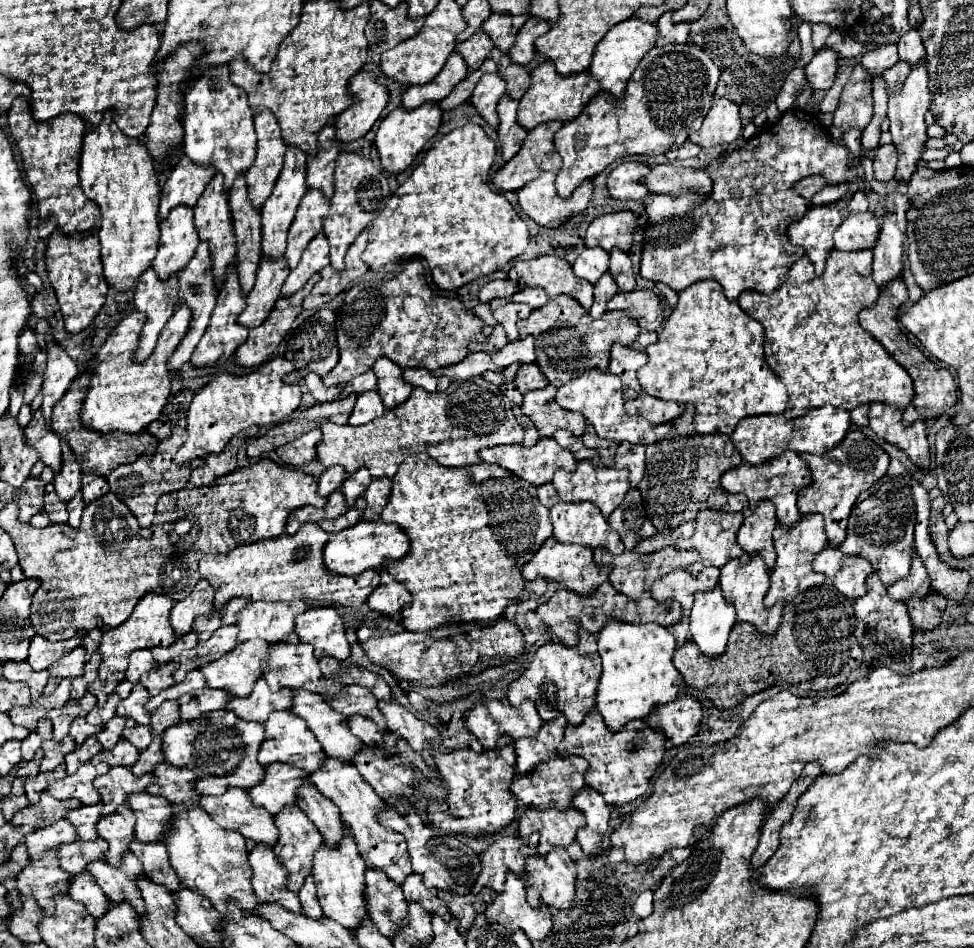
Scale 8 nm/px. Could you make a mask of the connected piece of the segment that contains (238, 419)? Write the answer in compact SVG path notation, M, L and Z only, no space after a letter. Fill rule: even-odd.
M273 357L265 363L265 371L253 371L249 375L223 373L213 377L205 387L201 387L187 411L187 441L177 451L177 463L185 463L195 457L205 457L209 453L221 453L227 441L241 429L251 425L275 425L285 421L301 403L299 385L283 383L283 375L291 373L295 365L285 357Z

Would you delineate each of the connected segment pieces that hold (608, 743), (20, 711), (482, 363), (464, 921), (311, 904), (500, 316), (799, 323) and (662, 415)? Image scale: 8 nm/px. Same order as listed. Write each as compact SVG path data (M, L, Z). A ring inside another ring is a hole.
M589 711L581 725L567 725L561 741L561 755L579 755L589 761L585 783L597 789L609 805L625 805L643 797L649 779L663 759L663 751L665 735L651 729L645 719L633 719L625 723L621 731L613 733L597 711Z
M31 703L27 707L13 707L7 711L7 715L11 717L11 721L15 725L21 725L21 727L27 727L29 731L33 731L37 727L37 721L47 715L47 709L43 709L39 703Z
M469 353L463 361L449 365L449 367L441 367L439 371L435 371L437 375L447 375L451 379L459 379L459 377L473 377L473 375L481 375L483 371L491 369L493 361L489 353Z
M477 887L465 895L457 895L449 891L439 891L437 895L439 899L445 901L449 913L453 915L453 919L457 919L459 927L465 931L469 929L469 925L473 925L473 917L485 911L485 905L489 905L493 891L487 887Z
M311 875L305 877L305 883L303 883L303 887L299 889L297 895L299 895L299 901L301 901L303 913L305 913L307 917L317 919L317 917L323 915L323 911L321 911L321 907L319 907L319 901L317 901L317 893L315 893L315 881L313 881Z
M509 301L507 305L495 309L495 311L493 311L493 317L497 319L497 323L503 325L503 329L505 329L505 333L507 333L509 341L515 341L515 339L519 337L515 325L517 325L519 319L529 317L529 313L531 313L531 307L529 307L529 305L523 305L523 303L511 303L511 301Z
M833 249L823 275L817 277L813 263L803 255L789 269L787 281L771 295L757 291L739 295L737 303L741 309L763 325L765 359L789 391L785 419L823 405L845 407L847 411L873 401L891 403L899 409L909 405L913 397L909 373L857 321L859 311L873 305L873 299L879 295L879 287L871 277L871 259L871 249Z
M639 395L635 401L635 413L643 415L651 425L659 425L659 423L667 423L675 417L679 417L685 409L683 403L673 403L673 401L661 401L657 397L651 395Z

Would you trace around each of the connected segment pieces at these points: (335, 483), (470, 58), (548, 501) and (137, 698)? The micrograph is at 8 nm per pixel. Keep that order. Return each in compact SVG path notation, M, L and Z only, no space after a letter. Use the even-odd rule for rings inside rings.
M329 467L319 477L319 489L317 489L317 493L321 493L321 497L329 497L329 493L337 491L343 481L345 481L345 469L341 469L341 467Z
M477 31L475 35L471 35L469 39L457 43L457 47L455 47L455 51L465 59L467 67L471 71L479 69L483 65L483 61L487 59L491 49L493 49L493 41L489 37L485 37L483 31Z
M545 483L545 485L537 487L537 495L539 495L539 501L541 501L545 507L551 507L553 503L559 501L559 495L557 495L553 483Z
M135 685L131 695L127 699L121 699L117 705L117 717L131 717L135 723L139 725L147 725L149 723L149 713L143 709L143 705L147 703L149 693L145 693L143 685Z

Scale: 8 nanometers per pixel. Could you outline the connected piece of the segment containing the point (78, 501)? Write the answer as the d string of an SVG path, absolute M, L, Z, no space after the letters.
M77 493L77 495L73 497L73 501L67 503L67 509L69 509L69 525L71 525L71 527L77 527L77 525L79 525L83 507L85 507L85 503L83 503L83 499L81 499L81 493Z

